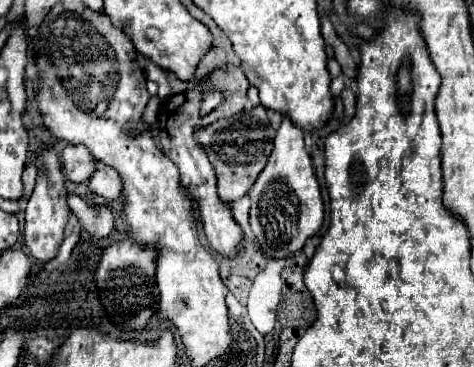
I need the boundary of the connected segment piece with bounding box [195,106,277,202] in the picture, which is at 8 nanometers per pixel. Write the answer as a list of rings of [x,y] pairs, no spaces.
[[[257,106],[251,112],[239,112],[237,116],[225,120],[217,120],[215,124],[211,124],[211,128],[201,128],[195,132],[197,142],[207,150],[207,156],[217,170],[219,198],[223,202],[235,202],[249,192],[255,178],[261,174],[269,160],[275,132],[277,130],[271,126],[267,110],[263,106]]]

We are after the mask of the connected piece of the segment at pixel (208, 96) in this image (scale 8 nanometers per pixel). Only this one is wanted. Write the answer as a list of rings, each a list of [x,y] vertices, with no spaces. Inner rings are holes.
[[[209,86],[207,92],[203,92],[203,104],[201,104],[201,116],[207,116],[209,112],[213,112],[221,102],[223,102],[223,94],[215,88],[215,86]]]

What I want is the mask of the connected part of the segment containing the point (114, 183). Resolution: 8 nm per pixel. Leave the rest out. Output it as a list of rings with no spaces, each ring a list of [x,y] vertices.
[[[97,164],[97,172],[89,180],[89,188],[95,194],[99,194],[105,200],[109,200],[109,202],[123,198],[123,182],[121,182],[121,176],[113,168],[109,168],[105,164]]]

